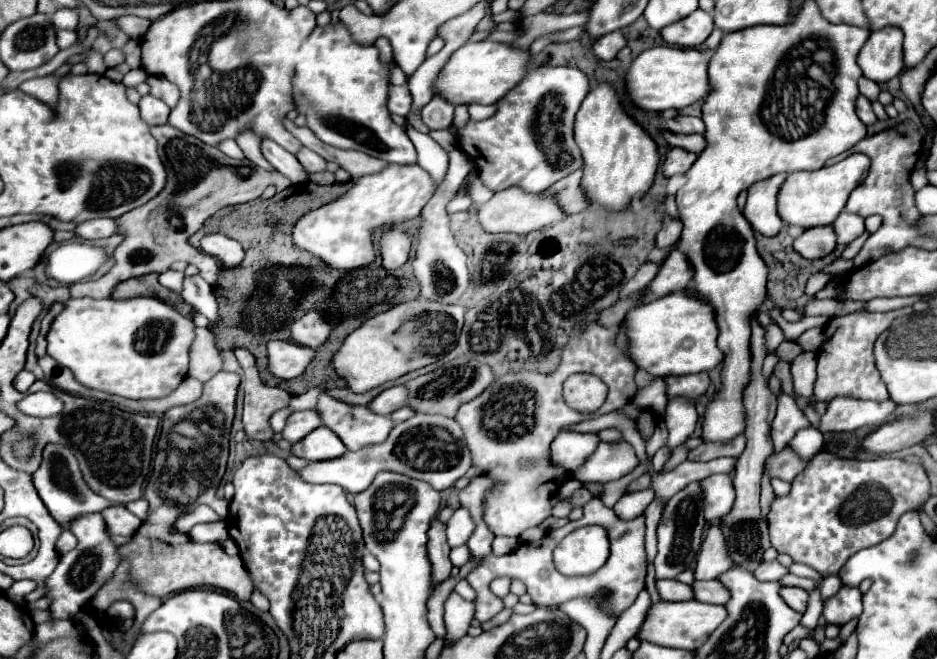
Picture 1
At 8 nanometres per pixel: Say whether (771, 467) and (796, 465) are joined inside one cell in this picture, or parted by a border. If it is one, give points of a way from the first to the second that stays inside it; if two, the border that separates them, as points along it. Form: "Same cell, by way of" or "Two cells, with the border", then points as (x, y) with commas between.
Same cell, by way of (775, 471)

